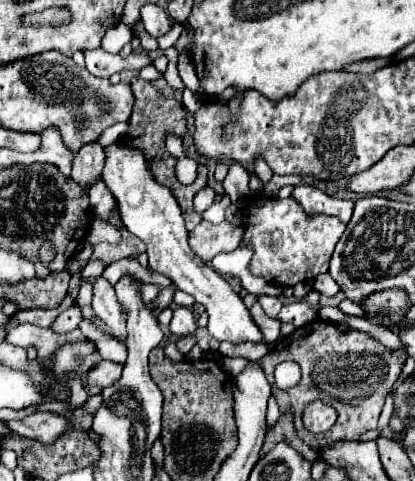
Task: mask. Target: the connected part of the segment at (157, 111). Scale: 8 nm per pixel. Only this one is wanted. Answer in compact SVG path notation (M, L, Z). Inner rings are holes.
M135 76L131 78L131 90L135 94L135 106L133 106L133 114L131 114L131 120L129 120L129 128L127 132L119 138L121 144L129 146L129 148L135 148L135 150L141 150L149 162L149 170L153 172L153 178L159 182L159 184L165 184L173 196L177 198L179 206L181 206L181 212L183 212L183 218L189 220L189 230L193 230L203 218L201 214L195 212L193 208L193 196L207 186L207 168L205 166L199 166L199 176L197 180L191 184L191 186L183 186L177 182L175 178L175 164L177 164L177 158L171 156L165 148L165 138L167 134L175 134L179 138L183 138L189 130L187 126L187 112L185 112L185 106L181 104L181 100L173 100L173 98L165 98L151 82Z

